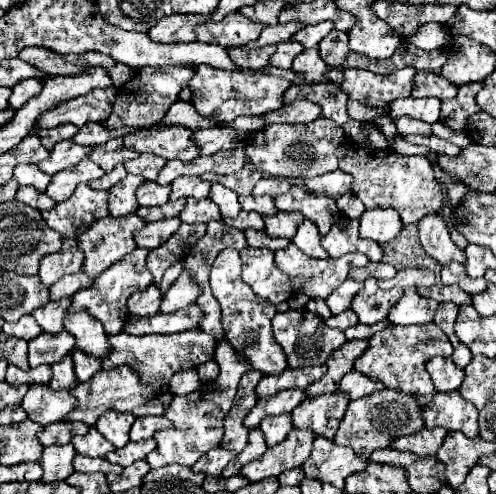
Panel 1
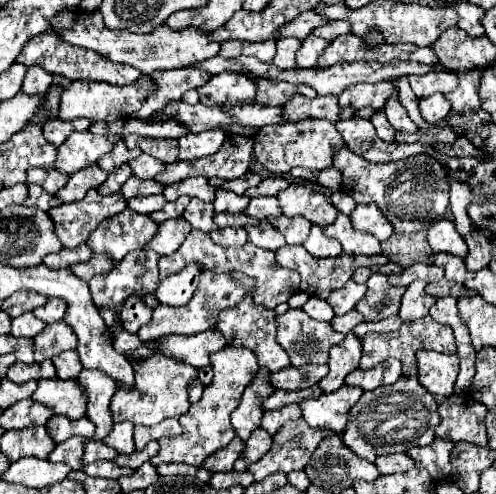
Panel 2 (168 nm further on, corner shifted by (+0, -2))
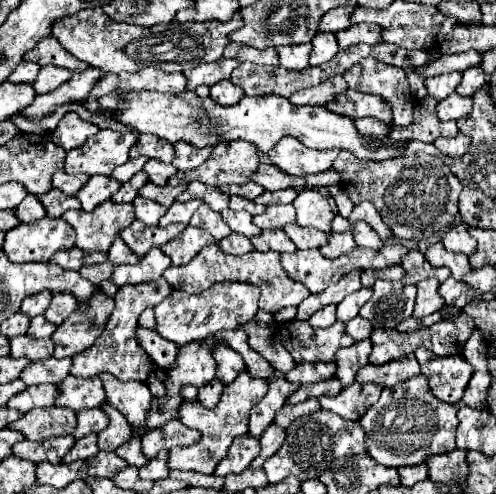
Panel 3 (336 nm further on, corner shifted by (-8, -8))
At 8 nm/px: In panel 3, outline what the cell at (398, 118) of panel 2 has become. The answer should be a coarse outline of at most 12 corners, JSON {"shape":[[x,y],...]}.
{"shape":[[366,58],[344,72],[352,90],[390,104],[396,126],[412,124],[406,72]]}

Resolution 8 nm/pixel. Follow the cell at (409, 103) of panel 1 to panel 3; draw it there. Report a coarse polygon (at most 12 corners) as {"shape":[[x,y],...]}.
{"shape":[[456,92],[438,102],[440,120],[458,120],[472,110],[472,96]]}

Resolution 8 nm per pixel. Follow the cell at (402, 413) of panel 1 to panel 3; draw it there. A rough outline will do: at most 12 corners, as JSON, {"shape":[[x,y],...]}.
{"shape":[[424,376],[384,388],[360,418],[382,466],[456,448],[458,406]]}

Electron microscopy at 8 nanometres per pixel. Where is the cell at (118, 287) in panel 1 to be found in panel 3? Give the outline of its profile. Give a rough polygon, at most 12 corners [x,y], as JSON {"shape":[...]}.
{"shape":[[152,248],[134,266],[118,266],[112,280],[140,284],[158,280],[170,258]]}

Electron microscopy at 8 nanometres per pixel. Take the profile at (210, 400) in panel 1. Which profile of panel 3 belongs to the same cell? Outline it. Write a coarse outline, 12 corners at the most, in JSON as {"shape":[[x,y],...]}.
{"shape":[[248,370],[216,408],[184,402],[180,420],[202,432],[170,450],[170,468],[212,474],[268,390]]}

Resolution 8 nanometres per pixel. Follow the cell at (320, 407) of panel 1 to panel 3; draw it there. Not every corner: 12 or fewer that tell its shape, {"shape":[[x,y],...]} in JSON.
{"shape":[[350,384],[318,402],[346,420],[376,404],[382,384]]}

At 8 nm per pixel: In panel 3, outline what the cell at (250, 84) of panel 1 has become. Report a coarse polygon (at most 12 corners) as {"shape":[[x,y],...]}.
{"shape":[[230,80],[210,86],[210,96],[218,104],[236,104],[244,92]]}

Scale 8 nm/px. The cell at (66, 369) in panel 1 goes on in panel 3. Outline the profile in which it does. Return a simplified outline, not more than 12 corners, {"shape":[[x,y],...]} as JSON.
{"shape":[[124,284],[94,346],[72,358],[72,376],[110,372],[144,382],[152,358],[136,340],[138,316],[172,286]]}

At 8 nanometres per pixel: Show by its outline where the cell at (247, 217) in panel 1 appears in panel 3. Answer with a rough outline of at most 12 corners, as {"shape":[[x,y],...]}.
{"shape":[[224,210],[222,218],[232,232],[246,238],[258,236],[248,212]]}

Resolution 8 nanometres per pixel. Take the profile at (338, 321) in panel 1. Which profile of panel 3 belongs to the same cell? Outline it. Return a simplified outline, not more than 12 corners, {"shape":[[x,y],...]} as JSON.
{"shape":[[362,316],[346,322],[354,340],[370,338],[372,324]]}

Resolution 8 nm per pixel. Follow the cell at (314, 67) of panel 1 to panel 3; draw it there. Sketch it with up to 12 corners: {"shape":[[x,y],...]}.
{"shape":[[332,32],[312,40],[310,66],[332,60],[340,50]]}

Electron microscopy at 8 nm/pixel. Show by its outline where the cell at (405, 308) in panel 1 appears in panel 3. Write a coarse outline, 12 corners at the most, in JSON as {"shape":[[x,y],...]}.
{"shape":[[438,280],[418,282],[414,318],[424,318],[444,306]]}

